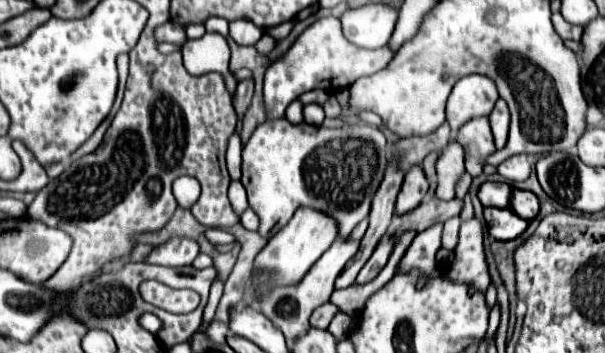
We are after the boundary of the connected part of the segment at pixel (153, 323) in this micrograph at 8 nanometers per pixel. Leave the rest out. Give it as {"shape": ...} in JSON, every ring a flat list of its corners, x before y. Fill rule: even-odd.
{"shape":[[143,313,143,315,139,317,139,323,141,323,141,327,149,329,151,333,157,333,157,331,161,329,161,321,159,321,155,315,151,315,151,313]]}

